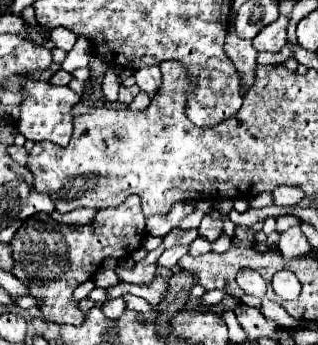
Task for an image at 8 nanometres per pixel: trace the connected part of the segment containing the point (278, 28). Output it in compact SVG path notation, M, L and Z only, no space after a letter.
M279 16L275 24L269 24L267 28L263 28L263 32L259 32L259 36L255 36L253 46L259 52L279 52L287 42L287 22L287 16Z

